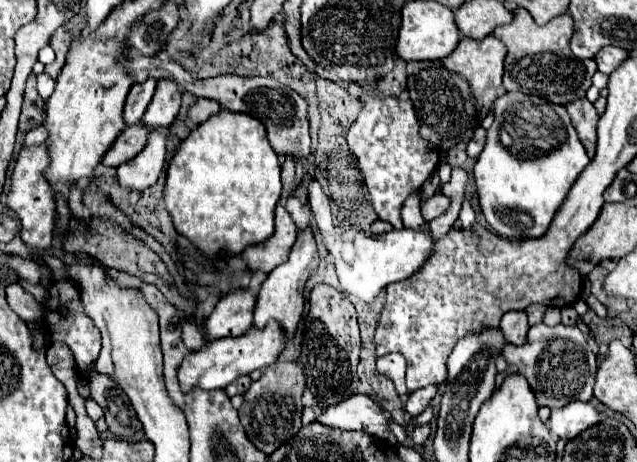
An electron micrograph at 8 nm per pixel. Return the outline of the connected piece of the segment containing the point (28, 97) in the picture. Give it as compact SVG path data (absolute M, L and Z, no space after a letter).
M31 74L27 78L27 90L25 90L23 98L25 98L25 102L23 102L23 110L21 110L21 118L19 118L19 130L29 132L43 124L43 112L45 112L45 102L37 92L35 74Z

